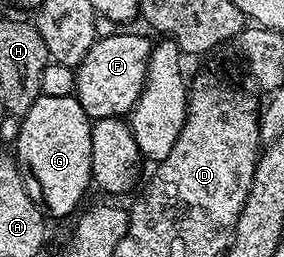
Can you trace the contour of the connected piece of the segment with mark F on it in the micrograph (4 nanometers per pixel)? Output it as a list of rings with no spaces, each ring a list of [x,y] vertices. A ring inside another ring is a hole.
[[[107,34],[104,38],[103,35],[96,37],[89,52],[85,52],[85,60],[81,60],[81,64],[73,70],[73,96],[81,108],[85,108],[88,118],[96,120],[130,115],[146,82],[146,68],[152,47],[152,40],[143,34]]]

